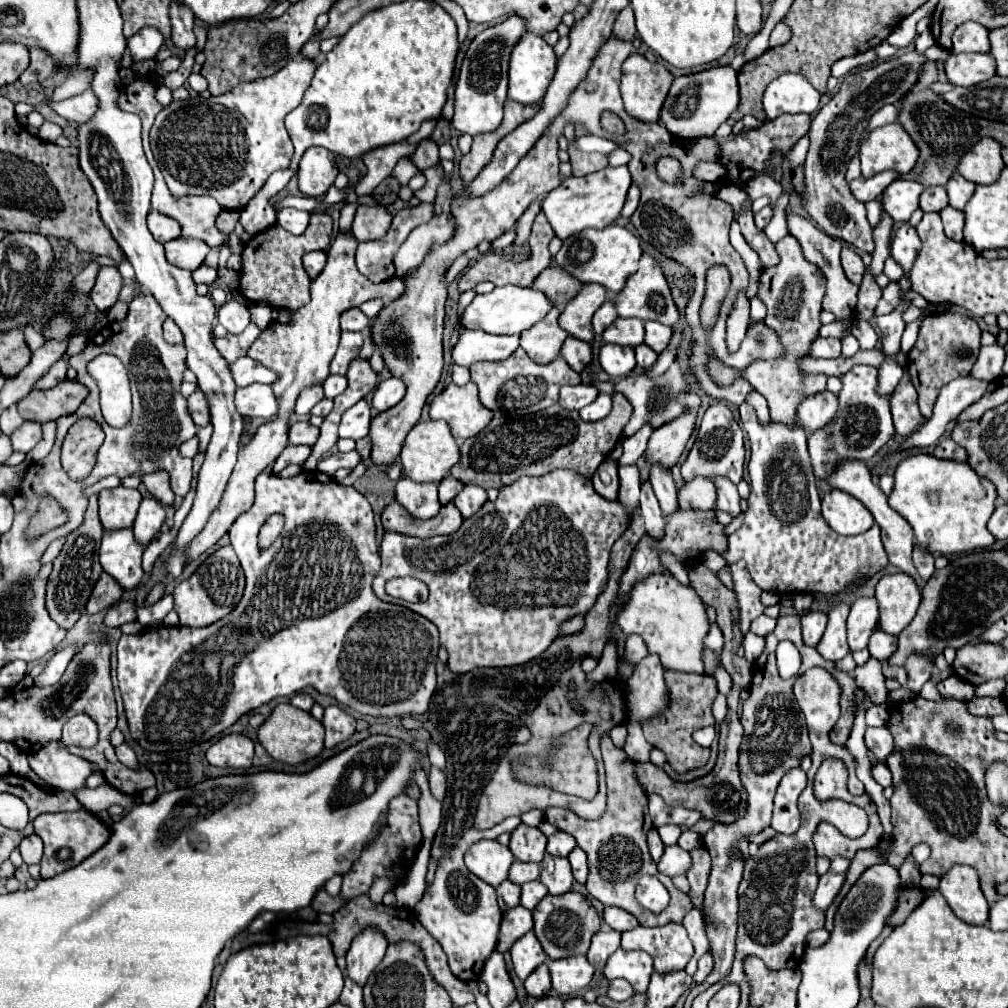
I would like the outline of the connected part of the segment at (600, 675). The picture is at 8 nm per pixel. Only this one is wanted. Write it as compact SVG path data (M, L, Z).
M614 640L609 641L605 645L595 670L587 674L588 684L597 684L606 679L613 679L618 675L616 651L616 643Z

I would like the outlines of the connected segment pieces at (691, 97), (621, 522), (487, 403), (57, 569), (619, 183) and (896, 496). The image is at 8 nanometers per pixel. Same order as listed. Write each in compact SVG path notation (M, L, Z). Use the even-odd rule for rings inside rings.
M719 66L703 70L699 74L689 74L675 78L665 104L659 114L659 124L665 126L673 138L693 140L701 136L713 136L719 124L723 124L739 104L737 72L731 66Z
M553 470L541 478L519 478L517 484L513 486L505 486L499 490L499 498L495 502L487 502L477 514L473 514L473 518L467 518L463 522L463 526L451 534L451 536L433 536L427 540L421 538L413 538L413 536L403 536L397 532L385 532L383 542L381 542L381 560L383 566L379 570L379 574L373 580L373 592L377 594L379 600L389 602L389 604L399 604L403 608L409 608L421 616L425 616L427 620L431 620L437 630L439 630L439 642L441 646L447 648L449 652L449 660L447 666L453 674L467 674L475 668L505 668L505 666L519 666L525 664L529 660L533 660L537 654L543 654L553 640L557 640L559 634L559 624L563 622L563 618L571 618L573 614L581 614L581 612L589 612L589 606L593 606L593 602L597 598L589 598L589 590L593 590L593 594L601 594L601 590L605 590L605 578L607 578L607 564L609 564L609 550L613 546L613 542L625 532L629 522L625 522L625 512L621 510L621 504L617 500L609 502L605 498L601 498L592 481L589 478L583 478L581 474L573 472L573 470ZM399 576L411 576L417 578L421 582L427 584L429 588L429 598L423 604L411 604L405 600L397 600L387 596L385 592L385 582L391 578L399 578Z
M519 348L511 358L501 362L475 362L471 368L471 382L479 386L479 400L485 408L493 410L495 414L509 414L509 416L523 416L533 414L543 408L553 406L559 400L559 388L565 384L579 384L581 376L571 370L571 366L557 358L549 364L533 362L523 348Z
M95 495L89 498L89 508L87 508L83 526L67 536L65 550L55 558L53 572L49 576L47 610L49 610L51 618L65 630L69 630L79 620L79 616L85 612L85 604L91 596L91 590L103 572L99 558L97 558L101 536L103 536L103 526L99 522L98 498Z
M607 166L605 170L581 178L569 176L561 182L561 186L557 186L547 194L547 198L543 200L543 214L551 222L557 238L561 240L585 228L605 228L619 218L629 186L631 186L631 174L627 166L619 166L619 168Z
M917 454L899 464L889 506L911 524L919 546L939 554L959 554L975 548L989 548L995 542L987 530L995 500L995 486L987 478L981 478L967 462Z

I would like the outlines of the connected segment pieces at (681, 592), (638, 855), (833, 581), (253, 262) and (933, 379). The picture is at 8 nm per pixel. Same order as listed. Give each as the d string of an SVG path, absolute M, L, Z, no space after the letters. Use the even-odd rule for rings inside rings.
M651 574L635 582L627 602L619 606L615 622L623 634L639 634L649 654L657 652L663 668L697 674L705 672L701 660L703 638L709 630L705 606L689 586L679 584L671 574Z
M605 736L601 740L601 752L603 752L607 782L609 782L605 814L597 822L563 822L563 810L549 808L545 812L545 820L555 824L559 830L571 834L577 840L577 846L587 852L589 878L587 878L585 886L587 886L587 892L595 900L599 900L603 906L617 906L617 908L631 912L639 920L641 926L663 926L669 922L681 922L683 916L691 910L691 902L685 892L675 888L671 878L657 872L657 866L647 850L647 832L651 828L651 822L647 818L647 826L643 826L645 824L645 792L633 774L633 762L629 760L629 756L623 750L613 746L609 736ZM645 874L657 876L671 894L669 908L659 914L645 910L635 898L637 878L641 878Z
M749 404L739 406L741 426L751 442L751 458L749 458L749 508L745 510L745 520L737 532L727 538L727 550L721 554L725 562L737 562L737 558L745 558L749 574L753 582L767 592L775 594L793 594L793 592L821 592L821 594L839 594L847 586L851 586L857 578L875 576L887 568L887 554L881 544L879 526L869 528L859 536L839 536L833 532L821 516L821 500L815 488L815 474L811 468L809 452L807 452L807 432L801 424L781 424L769 420L761 424L757 420L755 408Z
M325 214L311 216L309 228L301 236L293 236L281 230L279 224L267 228L261 234L255 234L243 250L243 266L241 266L241 280L239 288L243 296L251 302L265 302L277 304L281 308L299 310L309 302L309 276L303 276L301 256L311 250L325 250L327 248L327 222Z
M947 310L947 312L933 312L923 320L917 344L911 349L907 364L912 382L919 394L919 410L923 418L929 418L933 402L937 398L937 390L941 386L969 374L969 370L977 360L975 354L979 354L981 348L979 338L981 338L979 324L967 314Z

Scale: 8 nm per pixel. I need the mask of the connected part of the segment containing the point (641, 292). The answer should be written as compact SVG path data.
M647 252L641 256L637 274L633 274L633 278L629 278L629 282L625 284L625 290L621 290L621 294L615 294L611 298L611 302L615 302L617 312L623 318L655 320L655 322L661 322L667 326L675 326L679 322L679 310L673 302L673 296L671 296L671 290L669 290L665 276L663 276L663 270L657 264L657 260Z

